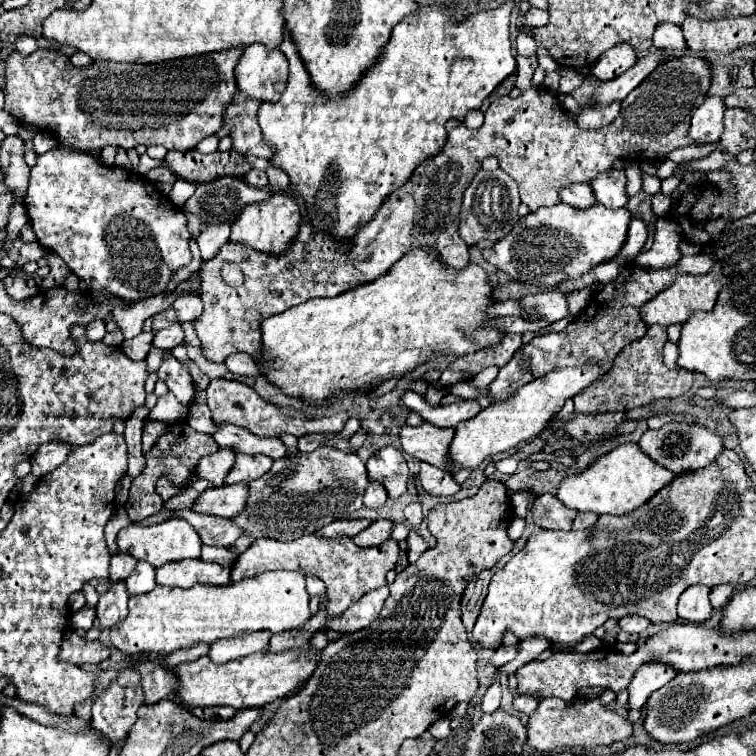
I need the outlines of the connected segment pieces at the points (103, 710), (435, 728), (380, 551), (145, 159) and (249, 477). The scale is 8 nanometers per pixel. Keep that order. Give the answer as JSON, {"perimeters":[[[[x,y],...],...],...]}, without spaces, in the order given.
{"perimeters":[[[[126,666],[104,694],[96,698],[92,706],[92,726],[110,746],[122,742],[130,734],[142,698],[140,676],[134,672],[134,666]]],[[[440,718],[440,720],[437,720],[434,724],[432,724],[428,730],[432,736],[437,739],[437,743],[434,745],[434,751],[439,753],[448,743],[448,738],[451,734],[450,719]]],[[[302,536],[292,542],[280,542],[270,538],[256,540],[232,566],[232,580],[256,576],[266,570],[298,570],[312,574],[326,584],[326,598],[322,602],[328,618],[340,616],[352,602],[360,600],[366,592],[386,586],[386,572],[394,568],[398,560],[398,542],[388,538],[376,548],[360,548],[348,536],[336,540],[324,540],[318,536]]],[[[146,153],[140,156],[140,161],[138,165],[137,173],[141,175],[145,175],[146,172],[151,170],[155,167],[164,166],[165,161],[164,160],[157,160],[150,158]]],[[[238,454],[232,470],[228,472],[224,484],[236,484],[236,482],[252,482],[260,476],[264,476],[272,466],[272,458],[266,454]]]]}

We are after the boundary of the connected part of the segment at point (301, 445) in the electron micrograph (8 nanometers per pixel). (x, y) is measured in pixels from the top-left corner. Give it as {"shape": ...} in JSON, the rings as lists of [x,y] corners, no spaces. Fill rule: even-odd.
{"shape":[[[309,434],[298,438],[298,449],[301,452],[313,452],[318,445],[321,446],[325,441],[325,436],[322,434]]]}

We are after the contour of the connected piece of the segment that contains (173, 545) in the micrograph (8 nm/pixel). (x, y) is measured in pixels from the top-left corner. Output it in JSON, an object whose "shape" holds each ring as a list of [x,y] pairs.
{"shape":[[[174,518],[168,522],[152,524],[152,526],[140,526],[136,522],[128,524],[118,532],[118,548],[126,554],[132,554],[136,560],[146,560],[154,568],[172,562],[172,560],[184,560],[184,558],[200,558],[200,538],[196,530],[182,518]]]}

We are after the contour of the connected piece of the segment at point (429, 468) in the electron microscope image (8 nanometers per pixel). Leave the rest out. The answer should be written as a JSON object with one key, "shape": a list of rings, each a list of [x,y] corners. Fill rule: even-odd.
{"shape":[[[424,462],[420,464],[418,478],[422,482],[422,488],[432,496],[452,496],[460,488],[450,472],[440,470],[432,464],[424,464]]]}

